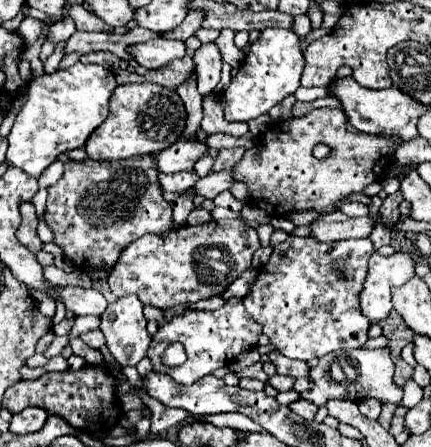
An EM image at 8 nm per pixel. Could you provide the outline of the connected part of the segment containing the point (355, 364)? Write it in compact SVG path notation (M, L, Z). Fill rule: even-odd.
M387 348L377 350L345 350L335 352L319 358L319 364L309 370L309 380L313 382L311 390L301 392L299 396L311 400L315 406L325 406L327 400L363 400L363 398L377 398L379 402L393 402L399 404L403 398L403 388L393 384L393 360ZM339 364L339 366L337 366Z

